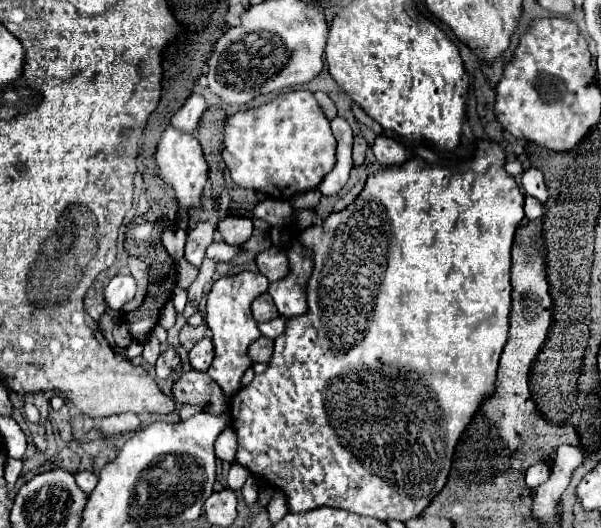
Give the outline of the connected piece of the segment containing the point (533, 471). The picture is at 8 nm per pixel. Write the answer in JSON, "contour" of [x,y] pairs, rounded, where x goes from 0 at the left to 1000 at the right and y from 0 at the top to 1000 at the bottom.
{"contour":[[[894,875],[894,879],[887,879],[887,883],[874,894],[874,913],[877,913],[877,920],[880,920],[884,928],[890,928],[890,924],[900,920],[903,913],[910,913],[910,905],[913,905],[913,886],[910,886],[907,875]]]}

